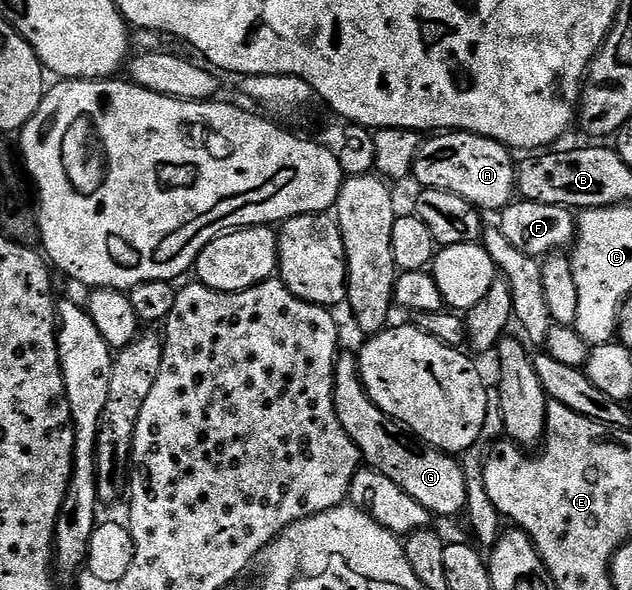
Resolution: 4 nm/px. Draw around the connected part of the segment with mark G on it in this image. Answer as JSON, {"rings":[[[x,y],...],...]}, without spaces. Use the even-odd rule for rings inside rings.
{"rings":[[[342,351],[337,357],[336,371],[333,374],[333,401],[335,402],[335,414],[339,418],[343,430],[360,450],[362,461],[374,472],[381,472],[387,478],[391,478],[391,482],[395,482],[395,486],[399,486],[404,492],[411,494],[411,498],[415,498],[415,502],[419,502],[419,506],[423,506],[434,517],[457,515],[460,517],[466,511],[468,486],[465,482],[462,461],[456,455],[440,452],[438,448],[430,448],[428,444],[403,430],[402,425],[398,424],[396,420],[392,420],[383,410],[379,410],[379,406],[375,406],[373,399],[365,392],[365,385],[361,382],[357,367],[357,356],[354,353]]]}

